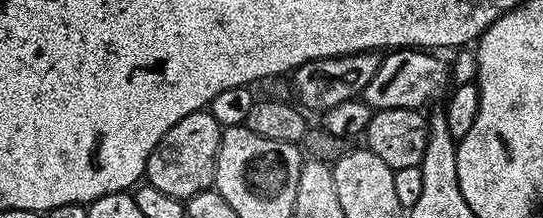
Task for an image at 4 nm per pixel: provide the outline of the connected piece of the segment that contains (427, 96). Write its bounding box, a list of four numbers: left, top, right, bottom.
[363,49,449,111]

